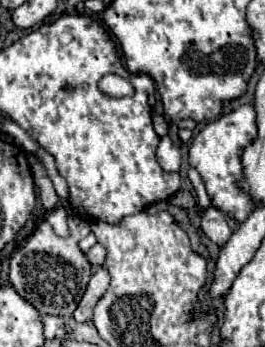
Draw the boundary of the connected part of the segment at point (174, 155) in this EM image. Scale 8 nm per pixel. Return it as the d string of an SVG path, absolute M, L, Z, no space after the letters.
M167 135L161 137L159 149L157 149L157 159L165 171L179 171L179 165L181 165L179 145L175 145Z

